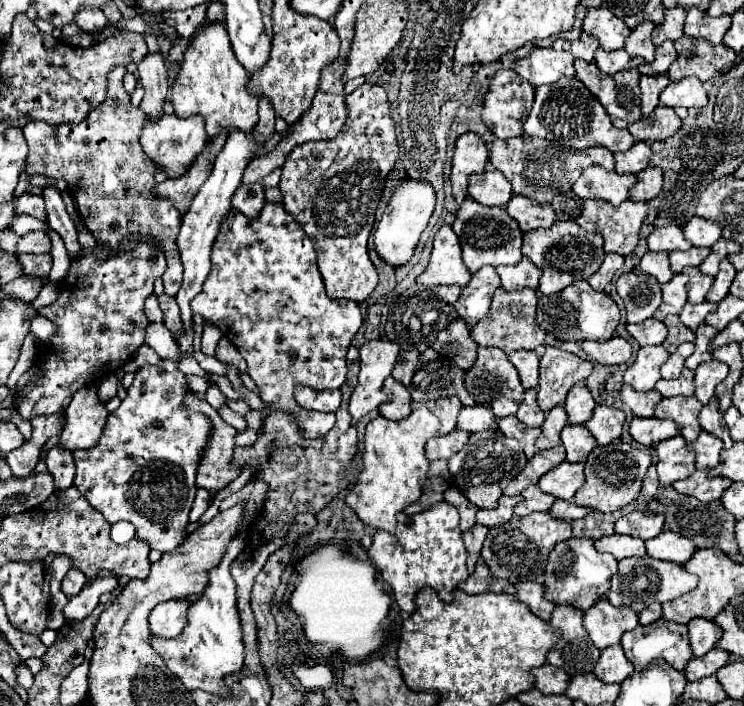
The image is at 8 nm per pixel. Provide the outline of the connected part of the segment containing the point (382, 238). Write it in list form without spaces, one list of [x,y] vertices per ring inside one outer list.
[[[403,177],[393,191],[393,197],[375,229],[375,249],[383,261],[393,267],[407,263],[413,255],[413,249],[427,227],[427,221],[435,209],[435,191],[427,181]]]

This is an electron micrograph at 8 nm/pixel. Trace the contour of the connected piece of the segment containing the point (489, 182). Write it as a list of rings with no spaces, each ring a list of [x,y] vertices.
[[[489,169],[485,173],[469,177],[469,195],[481,205],[503,207],[513,195],[513,191],[507,179],[503,177],[503,173]]]

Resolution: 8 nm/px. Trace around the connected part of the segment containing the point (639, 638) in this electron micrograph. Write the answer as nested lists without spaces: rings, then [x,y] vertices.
[[[659,619],[657,623],[637,627],[621,637],[621,647],[633,667],[643,671],[651,661],[665,659],[677,671],[683,671],[691,659],[687,627]]]

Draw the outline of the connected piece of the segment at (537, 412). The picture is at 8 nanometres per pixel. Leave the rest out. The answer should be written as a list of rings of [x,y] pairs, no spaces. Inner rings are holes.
[[[535,389],[525,391],[525,399],[523,399],[523,403],[519,405],[519,411],[517,411],[517,419],[521,423],[529,425],[529,427],[541,427],[545,413],[537,405],[537,391]]]

